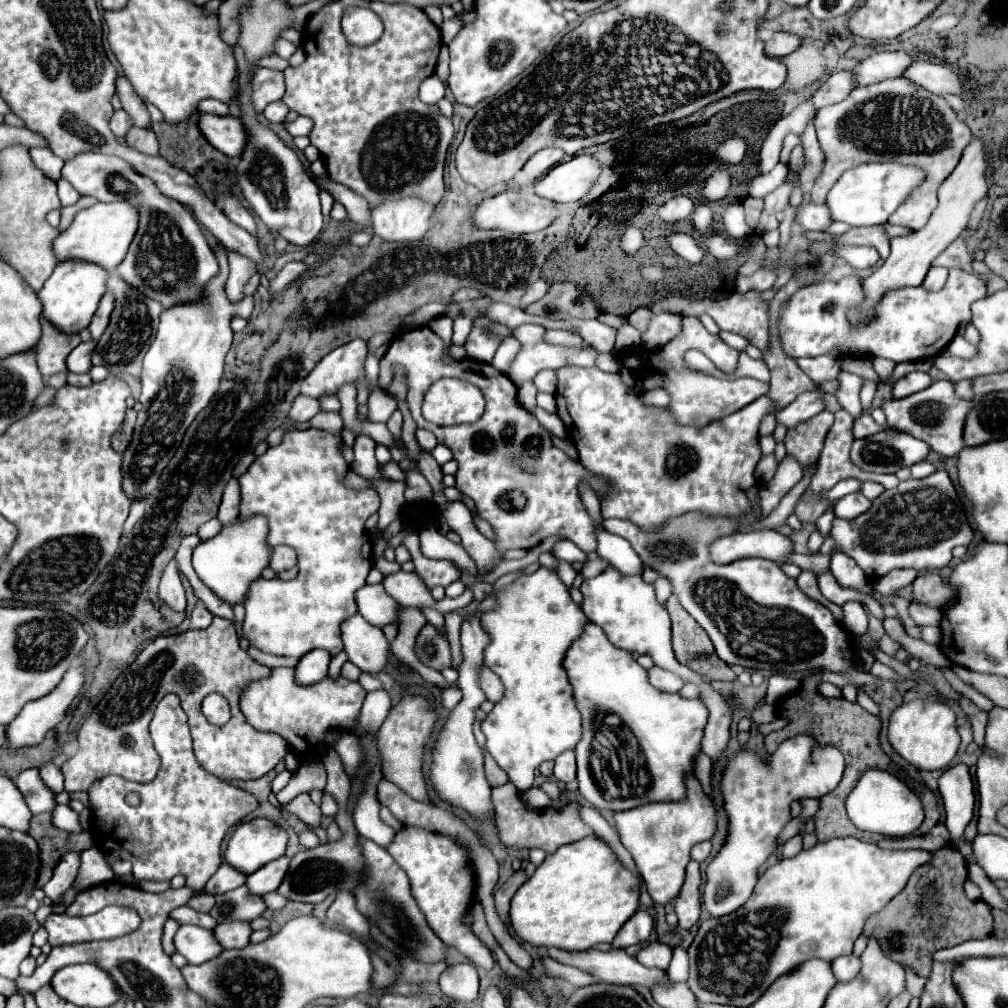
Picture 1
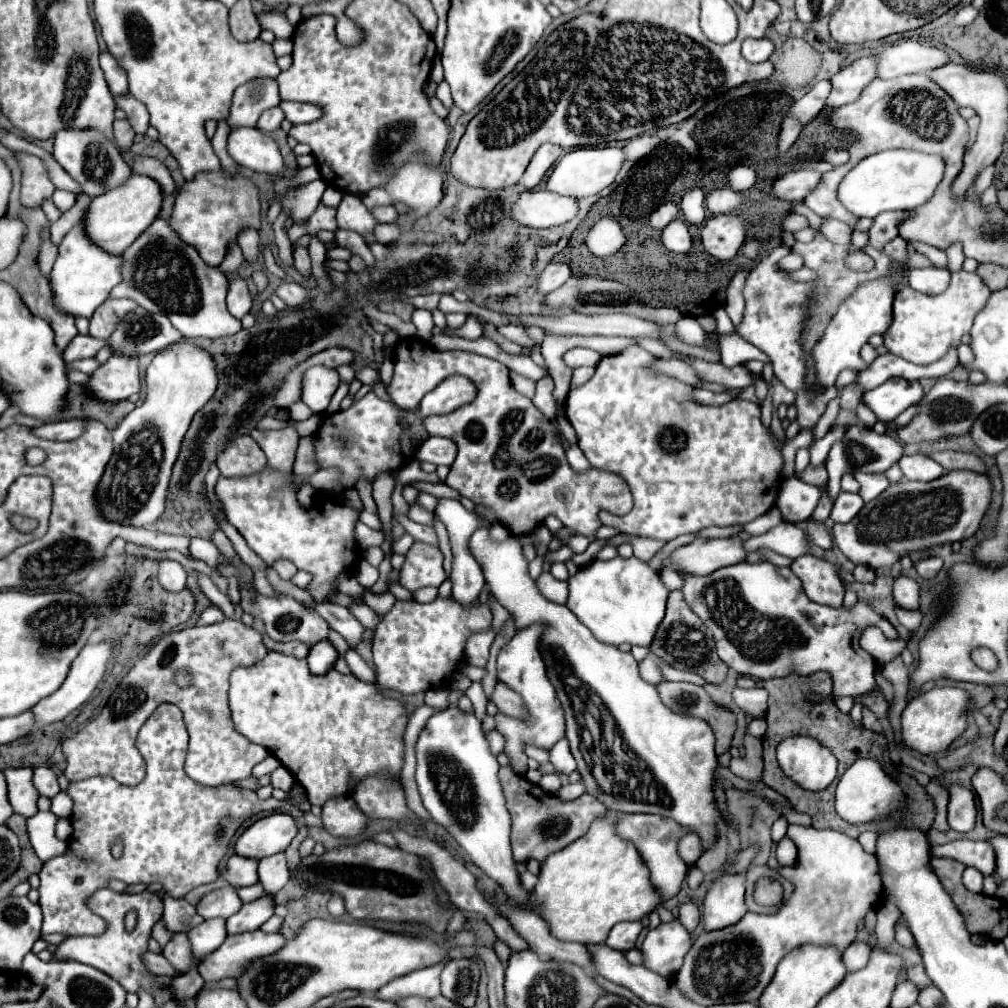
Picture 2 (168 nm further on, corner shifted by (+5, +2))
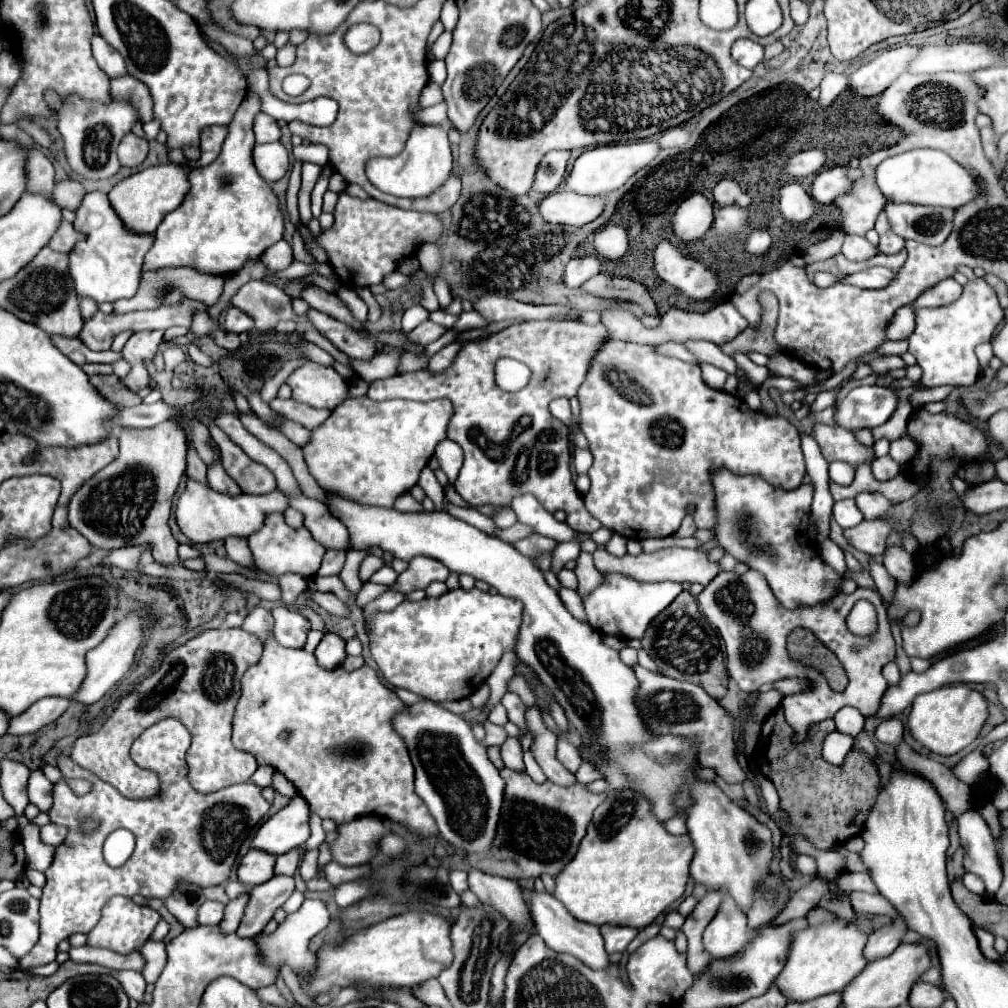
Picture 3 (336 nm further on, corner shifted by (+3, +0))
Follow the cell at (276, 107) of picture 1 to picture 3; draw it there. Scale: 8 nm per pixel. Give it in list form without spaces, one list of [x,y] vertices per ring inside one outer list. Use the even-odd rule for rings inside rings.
[[[257,114],[253,130],[255,130],[255,140],[259,144],[263,144],[263,142],[277,142],[281,138],[281,130],[277,126],[277,120],[271,118],[269,114]]]

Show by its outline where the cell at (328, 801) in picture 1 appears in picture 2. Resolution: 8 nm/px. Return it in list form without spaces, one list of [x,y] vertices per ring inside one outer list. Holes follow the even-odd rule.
[[[339,796],[329,804],[325,802],[321,820],[323,828],[335,838],[357,838],[369,824],[367,816],[361,812],[351,796]]]

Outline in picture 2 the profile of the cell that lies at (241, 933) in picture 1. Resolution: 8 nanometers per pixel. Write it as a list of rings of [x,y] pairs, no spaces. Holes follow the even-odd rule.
[[[265,892],[259,900],[243,904],[235,916],[227,918],[227,932],[241,934],[241,932],[261,928],[261,924],[265,924],[273,916],[273,910],[275,910],[273,900],[275,900],[275,894]]]

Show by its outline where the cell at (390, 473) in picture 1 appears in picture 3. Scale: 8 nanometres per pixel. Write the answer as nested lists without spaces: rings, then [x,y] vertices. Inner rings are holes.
[[[503,507],[498,510],[493,516],[492,520],[500,529],[505,529],[517,522],[517,516],[511,507]]]

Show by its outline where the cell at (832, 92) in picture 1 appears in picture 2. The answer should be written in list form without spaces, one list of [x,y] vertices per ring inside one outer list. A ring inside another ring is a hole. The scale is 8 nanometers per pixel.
[[[867,56],[867,58],[859,58],[855,60],[851,66],[843,68],[841,72],[837,72],[831,78],[833,90],[827,98],[827,106],[843,106],[843,104],[851,104],[855,102],[863,88],[867,88],[867,84],[871,84],[871,80],[877,78],[877,64],[875,64],[875,56]]]

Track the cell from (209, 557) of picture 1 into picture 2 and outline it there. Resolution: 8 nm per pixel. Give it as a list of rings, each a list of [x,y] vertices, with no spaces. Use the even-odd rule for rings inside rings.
[[[191,538],[189,544],[189,554],[197,560],[207,562],[211,568],[217,568],[219,564],[227,564],[227,560],[219,554],[215,544],[211,540],[201,540],[201,538]]]

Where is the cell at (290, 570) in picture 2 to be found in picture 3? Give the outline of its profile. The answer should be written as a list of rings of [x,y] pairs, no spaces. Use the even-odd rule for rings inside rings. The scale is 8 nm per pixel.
[[[291,572],[281,574],[281,576],[277,578],[277,584],[279,584],[281,592],[283,592],[281,600],[283,600],[283,604],[287,604],[287,606],[293,606],[295,600],[297,600],[297,596],[307,590],[307,580],[305,580],[303,576],[291,574]]]

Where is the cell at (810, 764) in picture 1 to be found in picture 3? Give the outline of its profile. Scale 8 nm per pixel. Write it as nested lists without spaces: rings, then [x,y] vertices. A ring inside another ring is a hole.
[[[727,894],[709,922],[709,926],[703,932],[703,944],[705,950],[713,958],[727,958],[729,954],[735,954],[741,950],[741,946],[749,940],[749,928],[747,928],[747,914],[743,908]]]

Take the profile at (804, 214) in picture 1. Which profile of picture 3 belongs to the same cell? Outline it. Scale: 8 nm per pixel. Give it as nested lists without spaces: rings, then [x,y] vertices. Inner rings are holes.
[[[845,236],[845,242],[843,242],[843,248],[841,252],[845,254],[845,258],[849,260],[855,260],[855,262],[861,262],[861,260],[867,260],[871,256],[877,254],[877,248],[873,244],[869,244],[863,236]]]

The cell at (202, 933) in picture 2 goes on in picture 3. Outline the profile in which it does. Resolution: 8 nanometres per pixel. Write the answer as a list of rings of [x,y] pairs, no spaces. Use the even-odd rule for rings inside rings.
[[[247,894],[243,898],[237,898],[237,900],[231,900],[227,906],[225,906],[225,916],[223,920],[219,922],[219,928],[223,934],[231,934],[237,930],[241,918],[243,918],[243,910],[247,906]]]

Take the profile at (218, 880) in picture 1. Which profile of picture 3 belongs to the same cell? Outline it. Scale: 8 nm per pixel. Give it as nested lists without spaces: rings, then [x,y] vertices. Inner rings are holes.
[[[249,850],[241,858],[237,868],[239,882],[247,886],[257,886],[267,882],[269,878],[273,878],[273,862],[275,862],[273,854],[265,854],[261,850]]]

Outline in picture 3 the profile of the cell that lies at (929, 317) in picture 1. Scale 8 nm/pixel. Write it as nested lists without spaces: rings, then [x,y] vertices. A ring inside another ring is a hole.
[[[985,278],[969,280],[963,286],[963,294],[939,308],[919,308],[915,312],[915,330],[907,338],[909,352],[915,356],[917,364],[923,370],[921,384],[927,388],[933,386],[971,386],[979,378],[979,362],[975,356],[975,346],[989,342],[1003,318],[1003,308],[999,306],[995,290],[985,282]],[[963,354],[961,370],[959,356]]]

